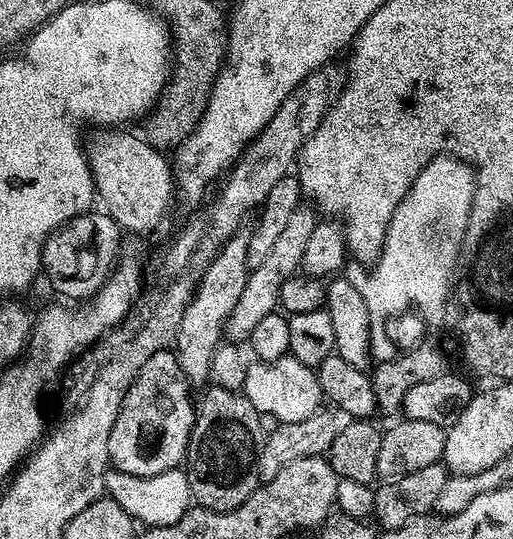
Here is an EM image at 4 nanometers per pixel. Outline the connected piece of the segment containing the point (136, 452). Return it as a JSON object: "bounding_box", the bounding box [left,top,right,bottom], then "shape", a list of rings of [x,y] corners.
{"bounding_box":[108,351,196,477],"shape":[[[163,351],[152,355],[144,367],[136,375],[136,379],[128,387],[124,395],[124,403],[120,407],[120,415],[116,415],[116,423],[112,426],[112,435],[108,438],[110,463],[120,473],[151,477],[160,475],[169,469],[179,468],[185,462],[186,448],[190,445],[190,432],[194,429],[196,405],[190,402],[191,382],[186,380],[177,356],[173,352]]]}

